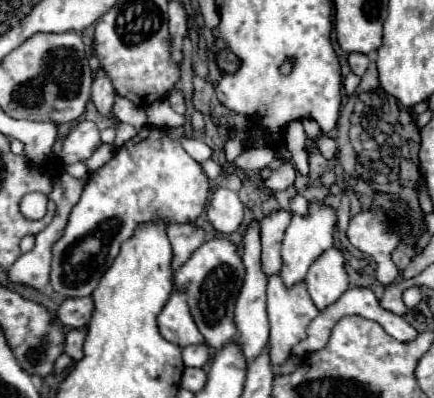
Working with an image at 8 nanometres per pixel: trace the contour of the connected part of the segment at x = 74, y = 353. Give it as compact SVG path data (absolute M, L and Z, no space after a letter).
M69 330L65 340L65 354L69 354L73 360L83 358L83 342L85 342L85 330Z

